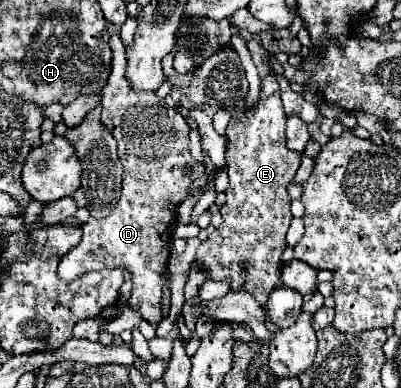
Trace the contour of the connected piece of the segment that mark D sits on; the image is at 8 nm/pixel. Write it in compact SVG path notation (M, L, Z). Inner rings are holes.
M108 24L108 30L112 32L112 72L106 88L100 92L100 122L112 132L118 144L118 158L124 166L122 194L108 218L88 218L82 224L82 242L60 260L58 276L64 280L76 280L84 272L98 268L128 268L132 278L132 296L128 306L152 326L158 326L158 322L162 322L162 276L168 276L170 238L176 222L176 210L188 196L188 186L192 184L190 176L202 176L206 170L190 156L190 128L182 114L172 110L154 92L144 94L128 88L128 80L124 80L126 52L120 34L114 32L118 28L120 26L116 24ZM188 168L192 174L184 176L184 170Z

